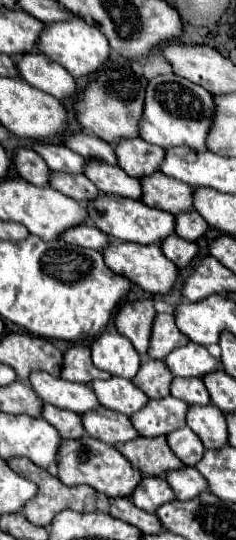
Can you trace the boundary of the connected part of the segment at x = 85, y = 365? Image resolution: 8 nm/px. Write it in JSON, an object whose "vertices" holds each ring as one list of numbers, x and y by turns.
{"vertices":[[73,345,65,351,65,363,61,377,73,383,91,383,95,379,111,379,109,373,97,369,91,361,91,349,85,345]]}

